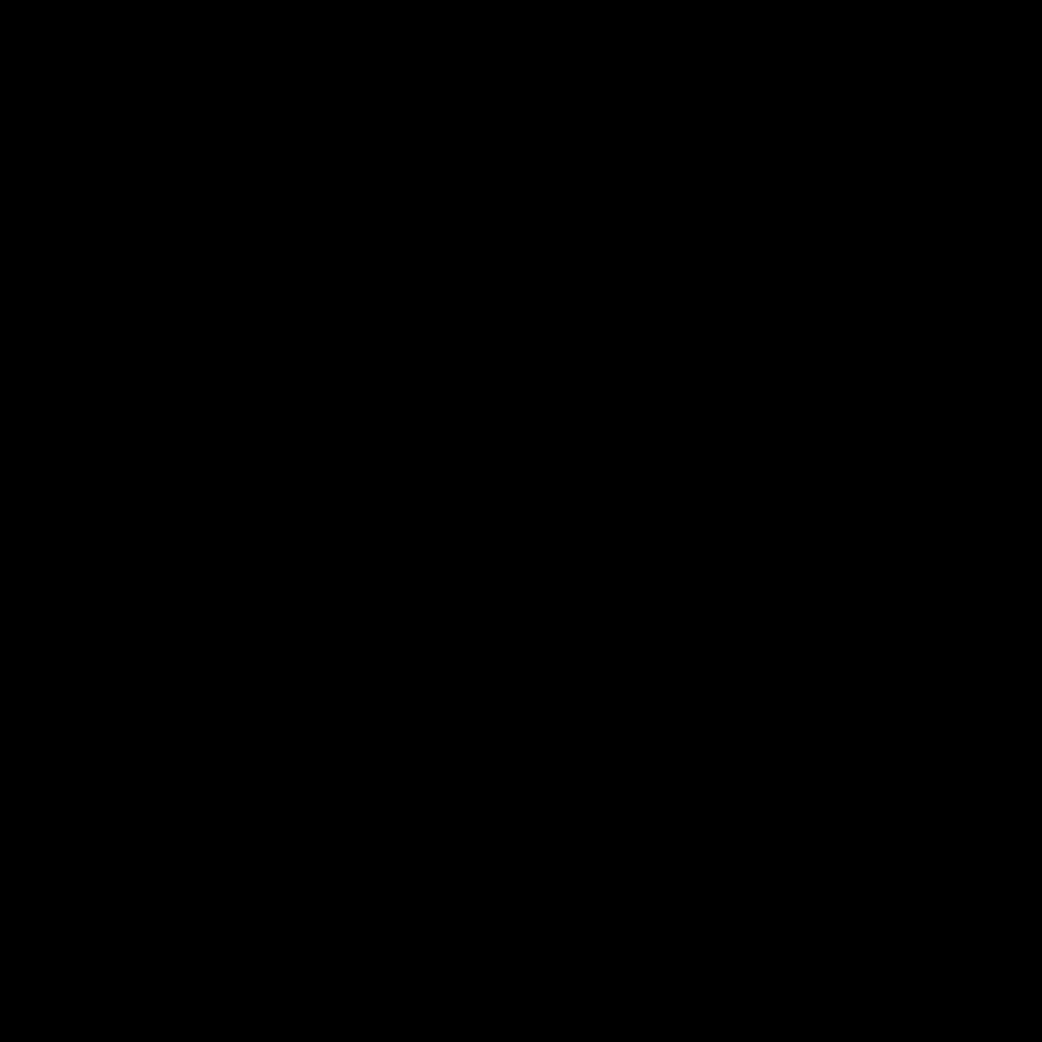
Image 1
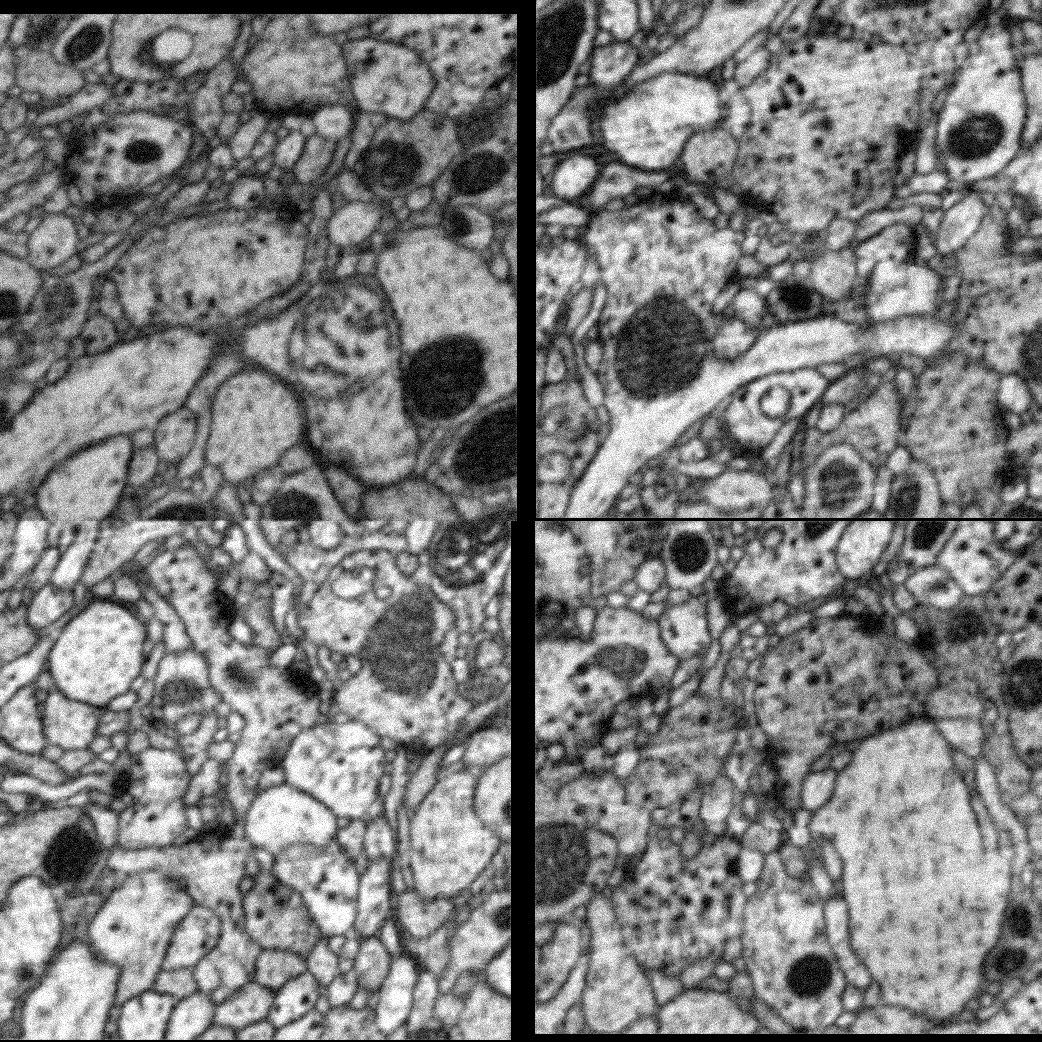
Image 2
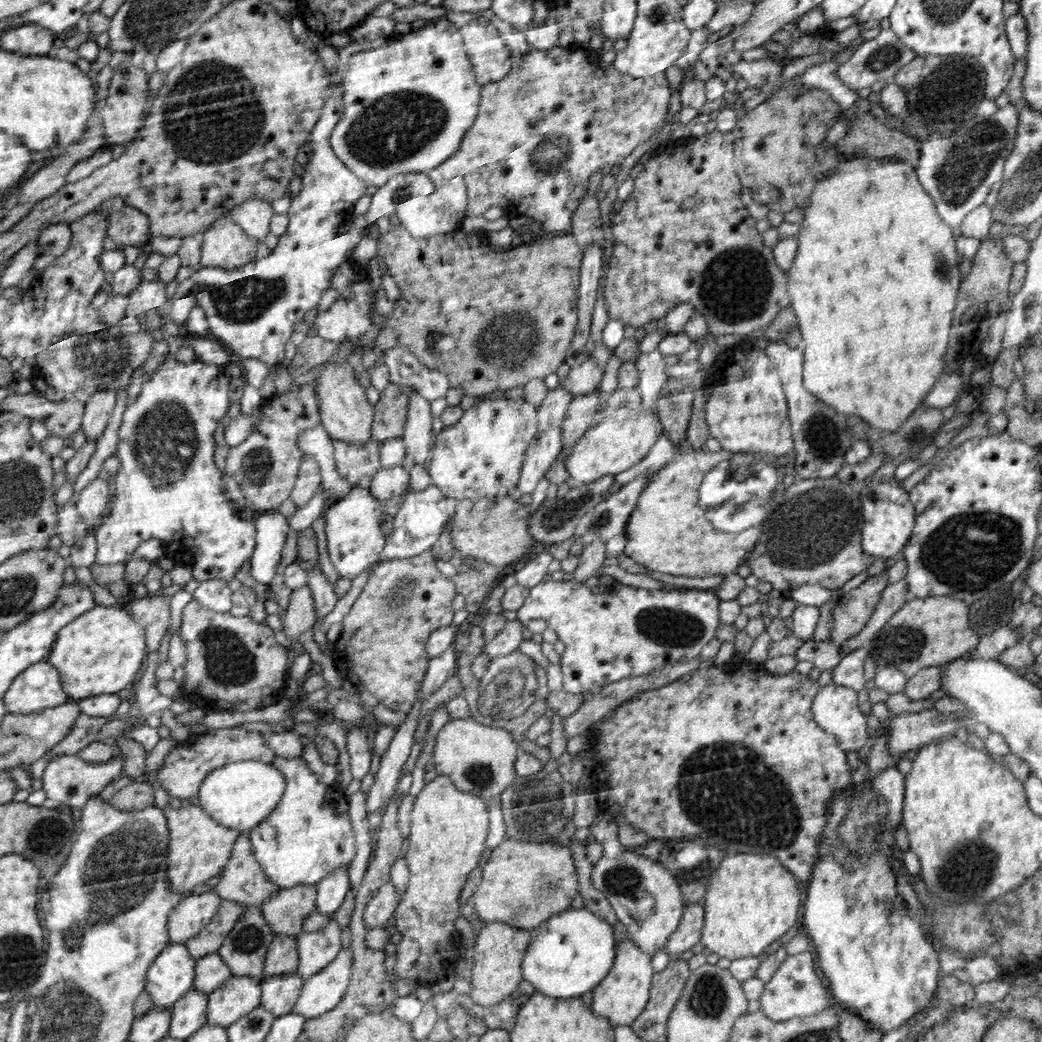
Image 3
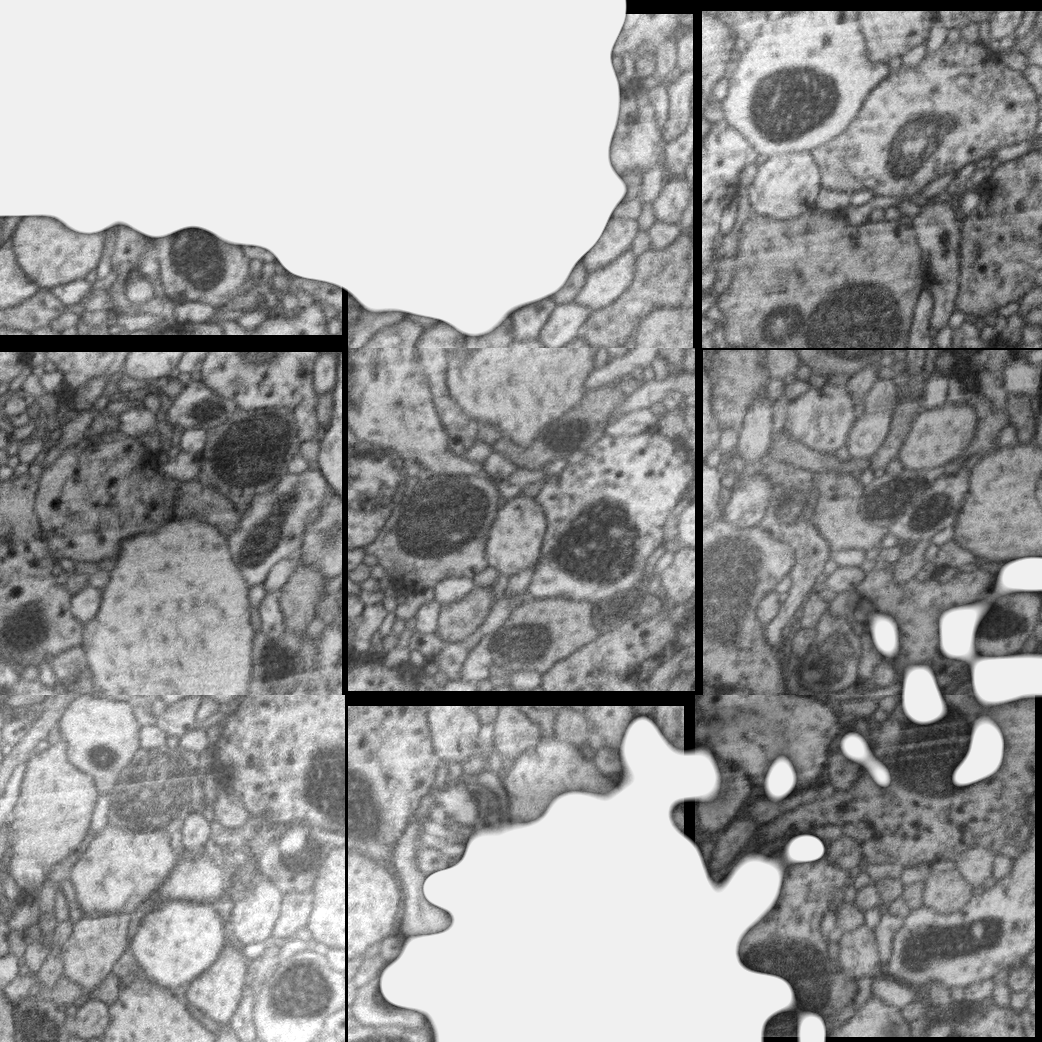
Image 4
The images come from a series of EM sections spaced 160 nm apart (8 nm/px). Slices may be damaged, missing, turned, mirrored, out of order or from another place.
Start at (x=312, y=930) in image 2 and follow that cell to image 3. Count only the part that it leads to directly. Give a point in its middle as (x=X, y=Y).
(x=243, y=880)

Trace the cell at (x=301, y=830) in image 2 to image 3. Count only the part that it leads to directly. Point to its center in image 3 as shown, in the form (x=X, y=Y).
(x=241, y=796)

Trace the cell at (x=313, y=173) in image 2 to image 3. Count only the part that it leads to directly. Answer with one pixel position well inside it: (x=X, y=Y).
(x=857, y=607)

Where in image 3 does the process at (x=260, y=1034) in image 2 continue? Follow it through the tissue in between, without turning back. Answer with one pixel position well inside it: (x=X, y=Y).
(x=281, y=995)

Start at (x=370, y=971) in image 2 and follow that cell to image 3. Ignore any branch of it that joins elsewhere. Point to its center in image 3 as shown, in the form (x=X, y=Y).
(x=380, y=913)

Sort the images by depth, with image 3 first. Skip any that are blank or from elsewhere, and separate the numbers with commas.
3, 4, 2

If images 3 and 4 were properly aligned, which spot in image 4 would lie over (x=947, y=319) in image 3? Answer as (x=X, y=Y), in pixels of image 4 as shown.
(x=235, y=675)

